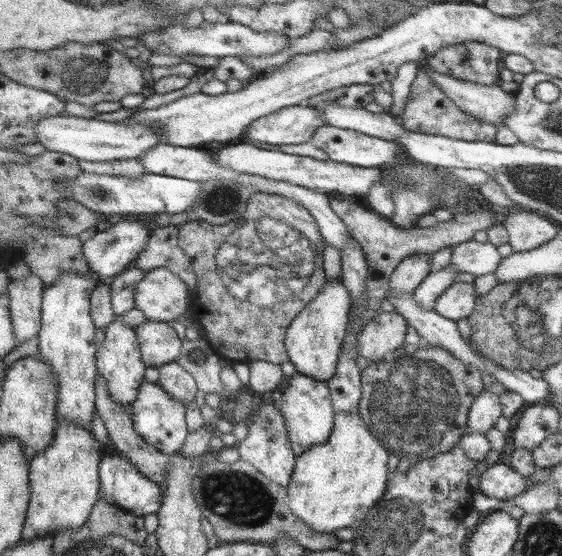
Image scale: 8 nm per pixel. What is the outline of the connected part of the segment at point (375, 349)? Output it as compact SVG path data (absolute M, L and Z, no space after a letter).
M382 312L357 334L358 352L370 363L378 363L405 345L408 320L400 313Z

